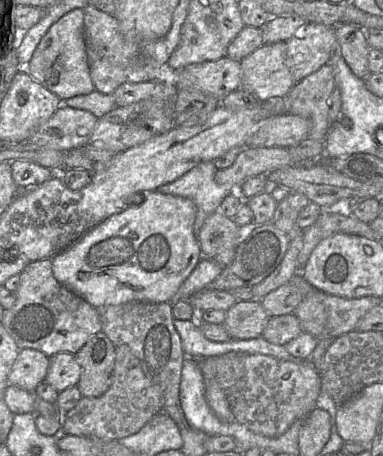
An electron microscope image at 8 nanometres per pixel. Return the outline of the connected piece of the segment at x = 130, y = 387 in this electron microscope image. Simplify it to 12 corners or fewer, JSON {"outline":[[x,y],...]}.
{"outline":[[128,345],[110,388],[82,397],[62,434],[120,440],[163,411]]}

